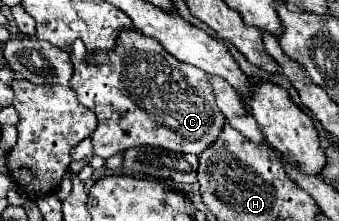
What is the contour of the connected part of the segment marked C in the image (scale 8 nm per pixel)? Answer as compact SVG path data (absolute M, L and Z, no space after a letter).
M121 30L115 40L115 48L109 52L89 52L81 40L75 40L71 44L69 58L73 64L69 86L75 90L79 102L93 110L97 116L97 128L91 134L91 140L93 152L101 158L109 158L135 146L153 146L199 156L201 150L205 150L205 146L209 146L219 136L221 126L225 124L225 116L215 104L207 74L169 56L169 52L165 52L165 48L157 40L137 30Z

